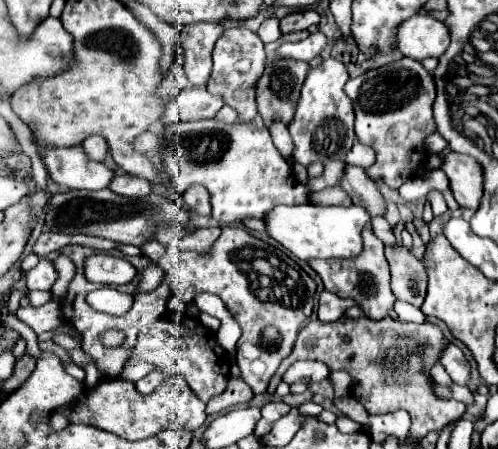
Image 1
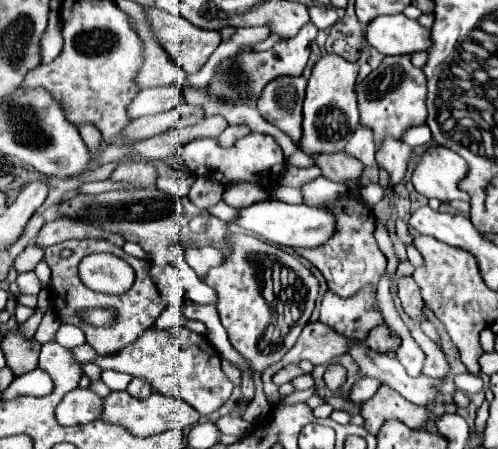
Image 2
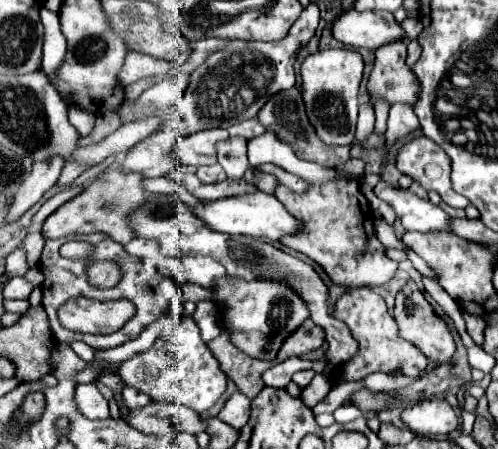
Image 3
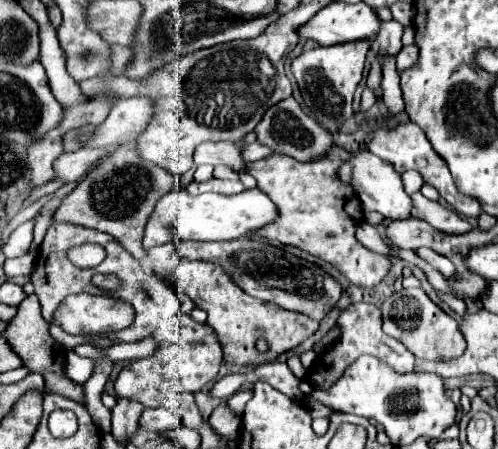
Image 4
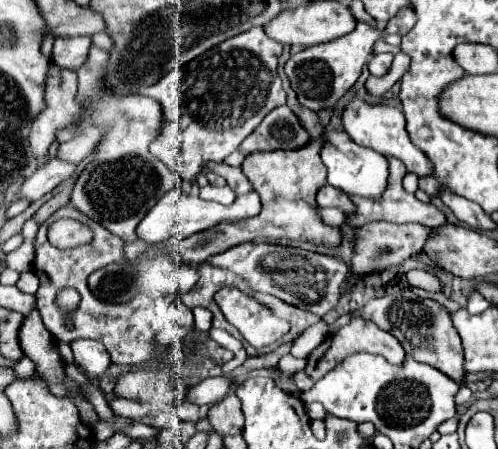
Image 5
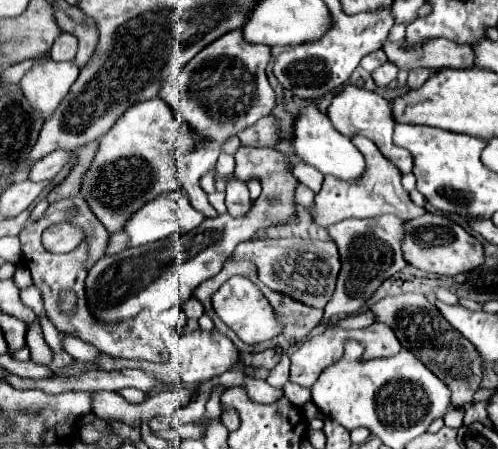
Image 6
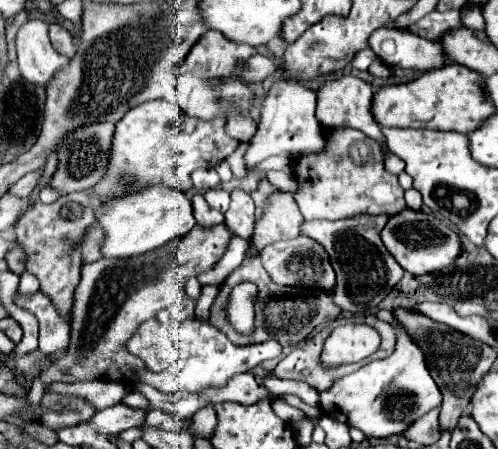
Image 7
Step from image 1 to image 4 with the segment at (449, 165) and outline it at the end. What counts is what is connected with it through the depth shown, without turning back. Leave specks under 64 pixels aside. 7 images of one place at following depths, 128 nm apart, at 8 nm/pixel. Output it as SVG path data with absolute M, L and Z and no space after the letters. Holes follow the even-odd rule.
M402 122L402 124L398 124L396 128L390 128L390 130L386 130L386 128L376 128L374 132L370 132L370 134L366 136L364 144L366 144L366 148L368 148L372 154L376 154L376 156L380 156L382 160L390 162L390 164L396 168L396 172L400 172L400 174L406 172L406 170L416 170L416 172L420 172L422 178L424 178L424 182L430 184L430 186L434 186L434 188L440 192L440 196L442 196L456 212L460 212L462 216L480 218L480 214L482 214L480 204L478 204L476 200L472 200L472 198L468 198L468 196L464 196L464 194L458 192L458 188L456 188L456 184L454 184L452 176L450 176L448 166L446 166L444 160L434 152L434 148L430 146L428 138L424 136L424 132L422 132L416 124L412 124L412 122Z

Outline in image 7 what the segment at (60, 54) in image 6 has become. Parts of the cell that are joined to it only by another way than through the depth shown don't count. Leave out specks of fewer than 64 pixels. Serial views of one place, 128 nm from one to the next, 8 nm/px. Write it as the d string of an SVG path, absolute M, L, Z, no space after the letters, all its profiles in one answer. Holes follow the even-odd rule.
M56 22L50 24L50 42L56 48L56 52L60 52L60 54L64 54L68 58L72 56L72 52L74 52L74 38L72 38L72 34L66 28L62 28Z

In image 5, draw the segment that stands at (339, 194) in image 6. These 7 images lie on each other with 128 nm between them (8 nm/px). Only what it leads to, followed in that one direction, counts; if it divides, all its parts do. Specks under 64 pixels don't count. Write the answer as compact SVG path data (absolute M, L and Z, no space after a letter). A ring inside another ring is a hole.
M386 156L388 160L388 170L390 170L390 176L388 176L388 186L384 190L384 194L378 198L378 200L372 200L372 198L362 198L362 196L354 196L350 194L348 198L352 200L354 204L354 212L352 214L346 214L346 226L360 226L360 224L366 224L366 222L372 222L372 220L386 220L386 222L396 222L396 224L404 224L404 222L416 222L416 224L424 224L428 228L436 228L440 224L446 222L444 214L432 206L432 204L424 204L420 200L416 200L414 194L408 194L404 188L402 188L402 178L406 174L406 168L404 164L394 158L394 156Z

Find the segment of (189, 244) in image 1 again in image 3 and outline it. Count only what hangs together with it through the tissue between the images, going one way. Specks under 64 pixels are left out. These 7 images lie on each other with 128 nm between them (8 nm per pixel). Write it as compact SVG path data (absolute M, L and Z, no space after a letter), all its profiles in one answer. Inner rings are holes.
M192 256L184 258L184 274L188 280L200 284L206 290L214 290L218 286L218 278L224 276L224 266L212 260L210 256Z

